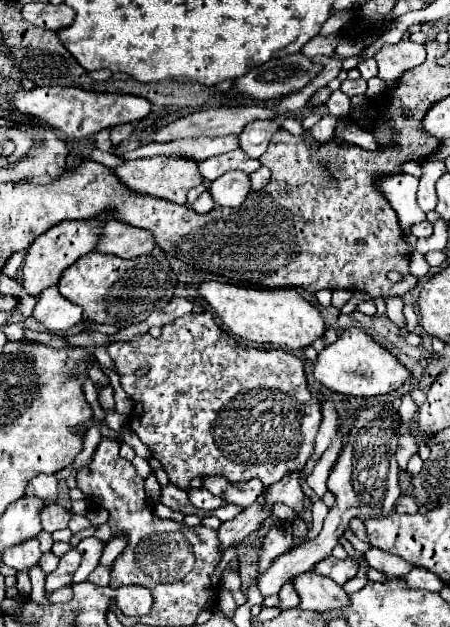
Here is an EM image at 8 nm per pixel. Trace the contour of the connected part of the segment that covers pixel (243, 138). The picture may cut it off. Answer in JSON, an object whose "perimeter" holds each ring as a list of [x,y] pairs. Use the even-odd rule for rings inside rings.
{"perimeter":[[[267,119],[267,121],[253,121],[249,123],[243,133],[239,135],[239,141],[241,141],[241,149],[251,155],[253,159],[261,157],[269,145],[269,139],[271,135],[279,129],[277,121],[273,119]]]}

